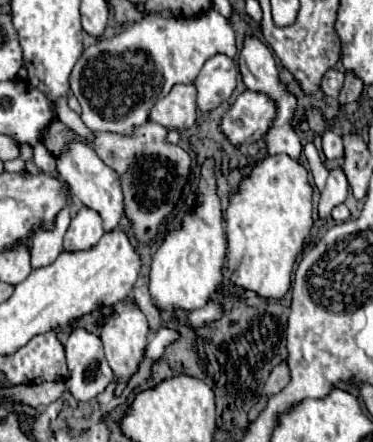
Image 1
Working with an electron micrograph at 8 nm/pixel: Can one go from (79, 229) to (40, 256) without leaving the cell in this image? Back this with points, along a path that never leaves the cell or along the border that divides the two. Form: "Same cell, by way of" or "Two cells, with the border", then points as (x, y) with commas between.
Two cells, with the border (64, 250), (64, 236), (67, 232), (67, 229), (69, 228), (72, 216), (75, 214), (76, 209)

